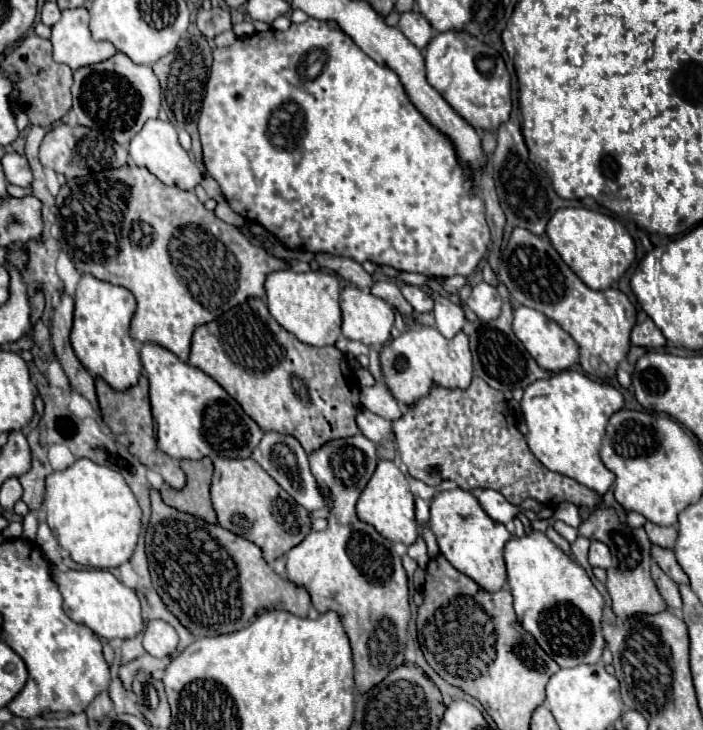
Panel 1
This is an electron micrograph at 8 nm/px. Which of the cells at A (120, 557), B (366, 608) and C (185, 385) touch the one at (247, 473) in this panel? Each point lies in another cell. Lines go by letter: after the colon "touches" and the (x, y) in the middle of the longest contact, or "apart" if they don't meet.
A: apart
B: touches (297, 544)
C: touches (231, 458)

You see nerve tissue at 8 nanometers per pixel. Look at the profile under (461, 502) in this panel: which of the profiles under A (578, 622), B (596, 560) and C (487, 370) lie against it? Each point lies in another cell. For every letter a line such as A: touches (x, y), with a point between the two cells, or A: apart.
A: touches (504, 560)
B: apart
C: apart

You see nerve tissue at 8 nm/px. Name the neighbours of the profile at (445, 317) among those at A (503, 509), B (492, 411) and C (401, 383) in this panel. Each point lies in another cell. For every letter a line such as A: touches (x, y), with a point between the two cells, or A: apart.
A: apart
B: apart
C: touches (444, 336)

